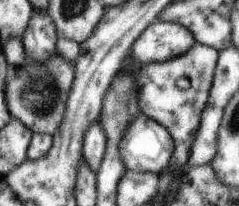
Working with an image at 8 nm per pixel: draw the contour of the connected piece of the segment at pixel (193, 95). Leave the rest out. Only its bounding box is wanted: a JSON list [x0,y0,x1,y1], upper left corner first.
[136,43,219,169]

